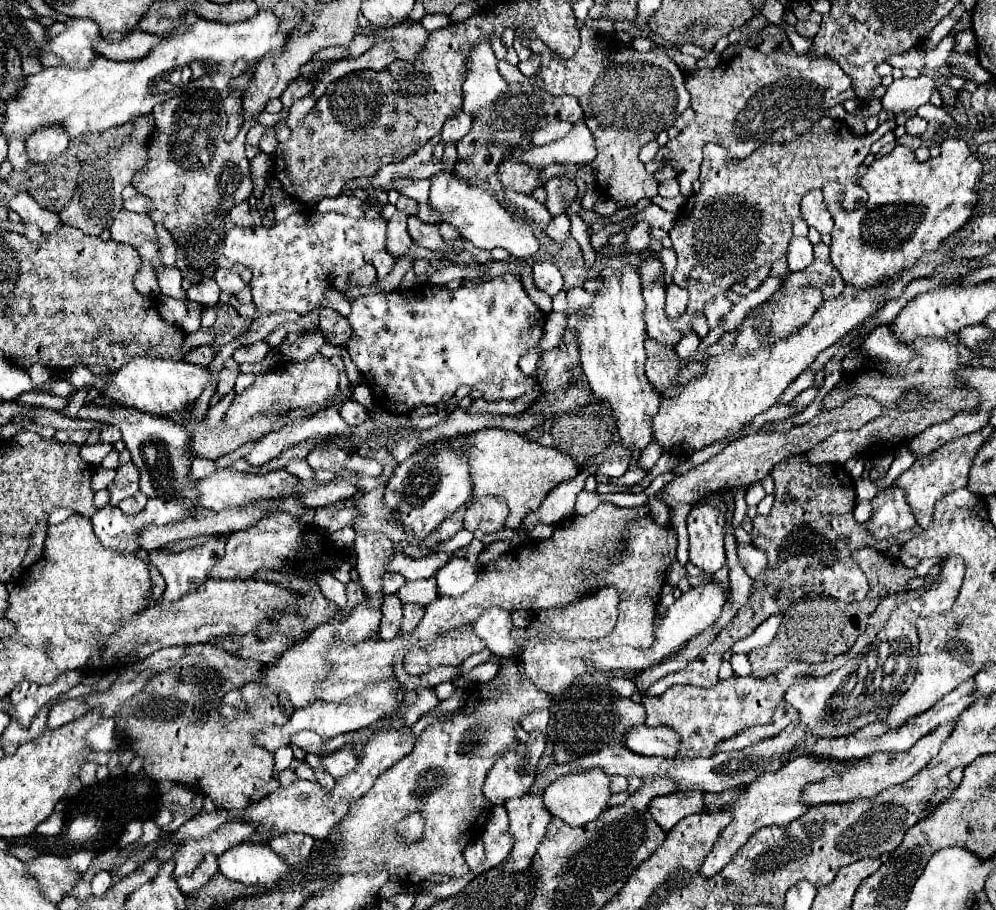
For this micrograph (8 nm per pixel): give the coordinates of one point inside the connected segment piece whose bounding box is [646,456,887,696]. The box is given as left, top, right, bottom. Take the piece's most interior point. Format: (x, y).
(808, 537)

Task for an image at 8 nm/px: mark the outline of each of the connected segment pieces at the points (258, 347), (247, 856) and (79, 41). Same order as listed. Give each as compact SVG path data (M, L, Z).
M257 342L257 344L253 344L253 346L235 350L233 360L235 360L237 364L245 364L245 362L247 362L247 364L259 364L259 362L267 356L267 352L269 352L269 346L267 346L265 342Z
M245 842L219 856L219 872L247 886L271 888L289 866L267 846Z
M69 20L61 34L49 38L45 50L41 52L41 64L85 68L97 56L93 50L93 42L97 38L99 28L93 20Z

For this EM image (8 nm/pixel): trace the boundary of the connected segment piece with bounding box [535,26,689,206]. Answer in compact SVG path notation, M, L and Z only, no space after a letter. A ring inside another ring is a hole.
M583 26L577 54L571 60L555 58L551 52L541 54L541 66L535 78L541 80L541 88L551 96L569 94L579 100L597 144L597 158L589 166L595 172L597 186L609 198L619 206L635 206L641 198L657 196L659 184L637 158L639 150L655 140L659 132L669 130L677 116L689 108L683 72L663 48L637 52L615 36ZM553 64L563 64L555 70L557 74L563 74L557 82L553 78Z

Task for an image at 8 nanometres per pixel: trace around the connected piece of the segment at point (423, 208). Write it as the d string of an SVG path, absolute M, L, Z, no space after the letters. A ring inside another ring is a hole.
M419 202L419 210L415 216L427 224L441 224L443 222L441 216L437 216L437 212L433 212L431 204L423 204L423 202Z

